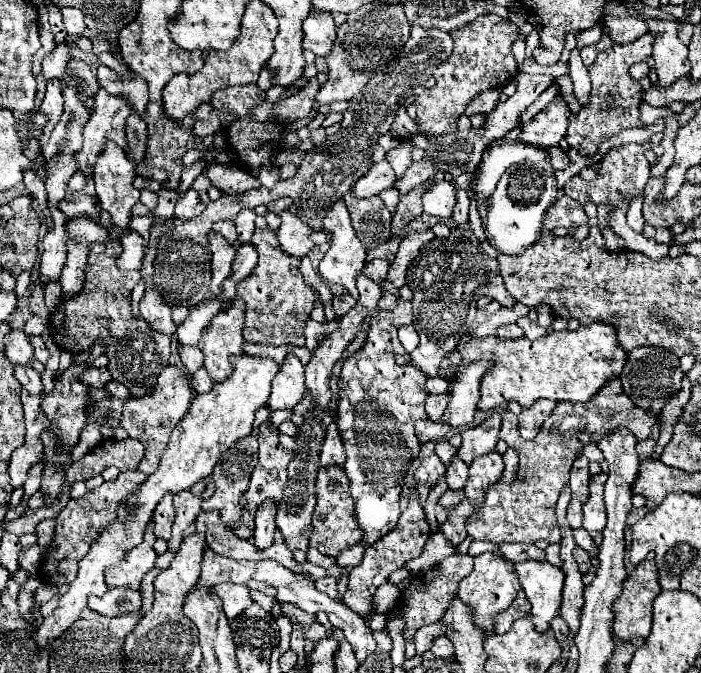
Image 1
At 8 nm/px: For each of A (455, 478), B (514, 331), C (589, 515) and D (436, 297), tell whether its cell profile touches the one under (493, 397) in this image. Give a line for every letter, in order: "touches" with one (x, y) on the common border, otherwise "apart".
A: apart
B: touches (508, 338)
C: apart
D: touches (460, 340)

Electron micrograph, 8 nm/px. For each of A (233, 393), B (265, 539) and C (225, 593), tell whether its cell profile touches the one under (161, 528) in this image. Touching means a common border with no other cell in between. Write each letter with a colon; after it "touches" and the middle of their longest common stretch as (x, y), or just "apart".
A: touches (159, 503)
B: apart
C: apart

